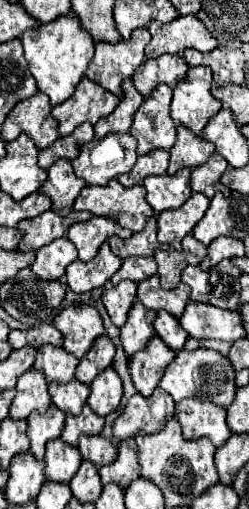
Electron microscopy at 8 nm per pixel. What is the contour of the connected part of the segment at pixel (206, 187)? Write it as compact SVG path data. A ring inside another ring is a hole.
M213 154L203 166L193 168L191 172L191 188L193 192L201 192L207 198L213 198L217 192L223 192L225 196L231 194L227 186L221 184L221 176L227 170L227 160L219 154Z

